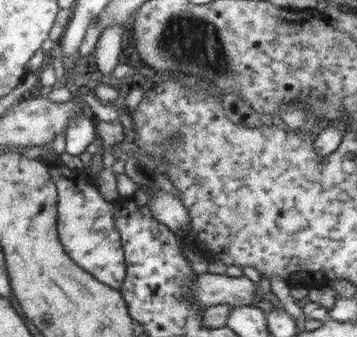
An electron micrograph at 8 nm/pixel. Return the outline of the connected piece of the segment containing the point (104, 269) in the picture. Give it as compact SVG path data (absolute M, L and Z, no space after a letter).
M60 163L50 165L50 173L58 187L58 233L62 239L63 246L66 247L67 254L74 259L85 271L89 271L100 282L120 290L127 277L126 251L122 245L122 233L115 222L115 202L107 201L95 185L94 178L84 173L83 169L71 169Z

